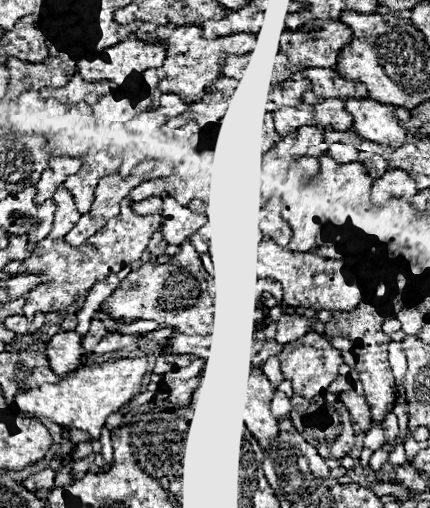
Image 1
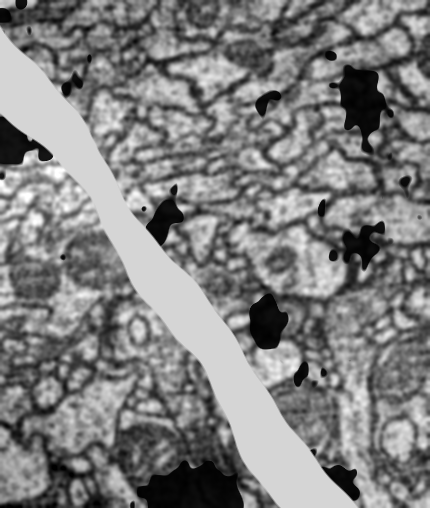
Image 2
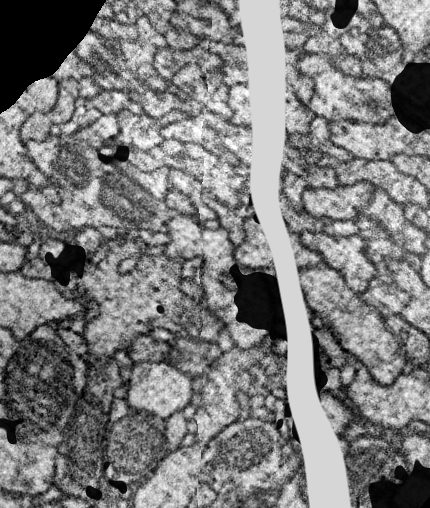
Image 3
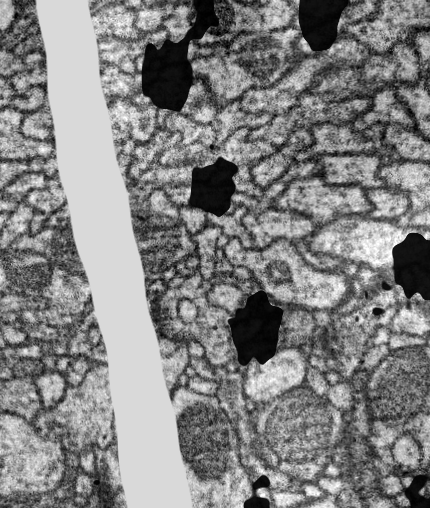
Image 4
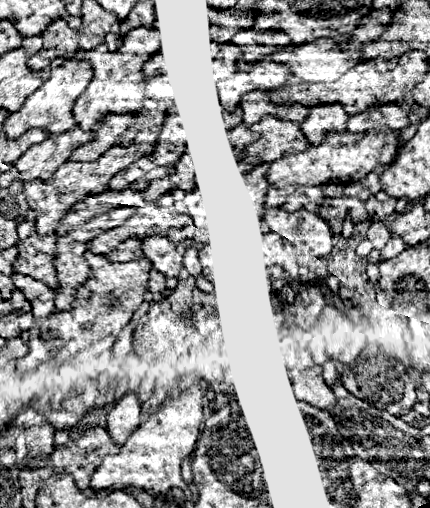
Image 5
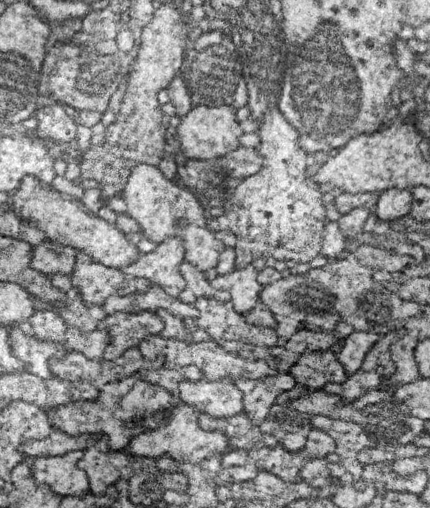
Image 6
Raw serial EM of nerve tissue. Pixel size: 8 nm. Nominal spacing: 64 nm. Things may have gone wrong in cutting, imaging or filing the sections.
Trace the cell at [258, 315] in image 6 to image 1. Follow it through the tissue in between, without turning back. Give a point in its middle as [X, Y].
[148, 206]

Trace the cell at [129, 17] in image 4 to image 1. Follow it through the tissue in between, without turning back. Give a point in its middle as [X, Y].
[24, 0]

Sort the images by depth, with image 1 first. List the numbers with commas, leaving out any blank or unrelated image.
1, 5, 6, 3, 2, 4

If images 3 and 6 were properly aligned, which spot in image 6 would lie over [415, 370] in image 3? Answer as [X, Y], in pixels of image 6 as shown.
[1, 195]

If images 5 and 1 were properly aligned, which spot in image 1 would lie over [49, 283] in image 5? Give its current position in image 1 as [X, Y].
[83, 209]

